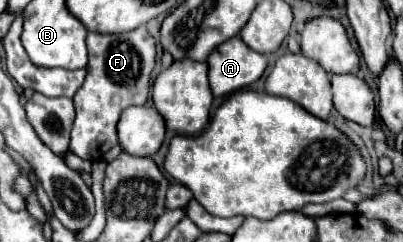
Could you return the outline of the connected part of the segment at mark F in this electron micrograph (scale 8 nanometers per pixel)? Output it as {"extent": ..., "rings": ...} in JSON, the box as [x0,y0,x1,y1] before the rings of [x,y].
{"extent":[71,26,155,160],"rings":[[[145,26],[125,34],[97,34],[87,36],[89,64],[85,84],[75,94],[77,118],[71,130],[71,152],[83,160],[99,160],[117,144],[117,122],[125,108],[143,106],[149,98],[149,82],[155,66],[155,40]]]}

